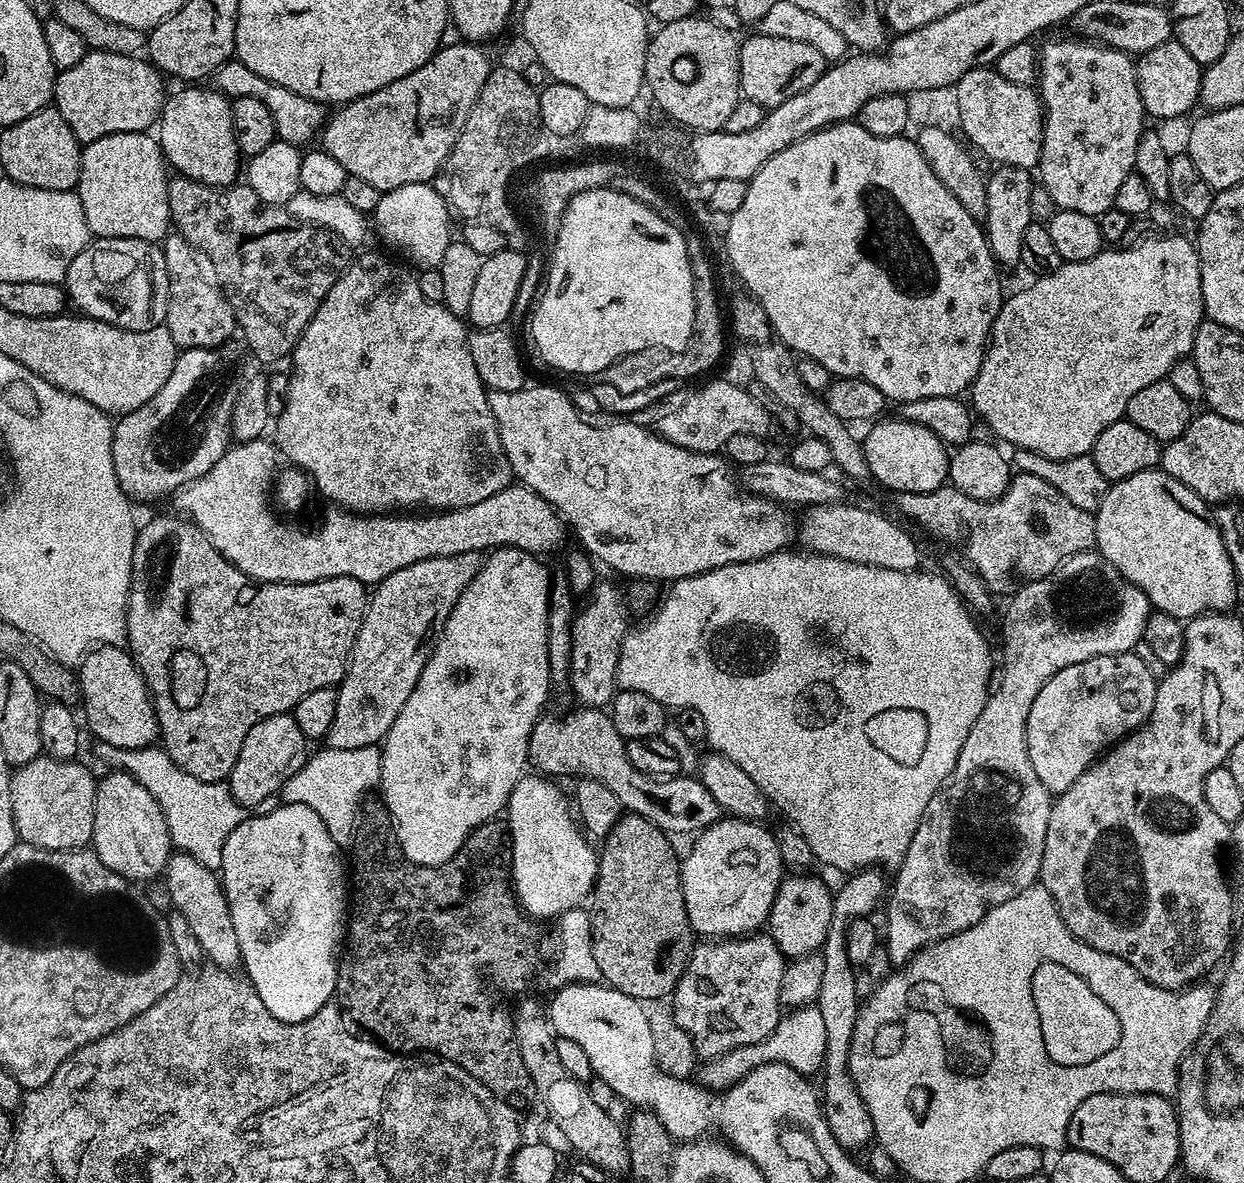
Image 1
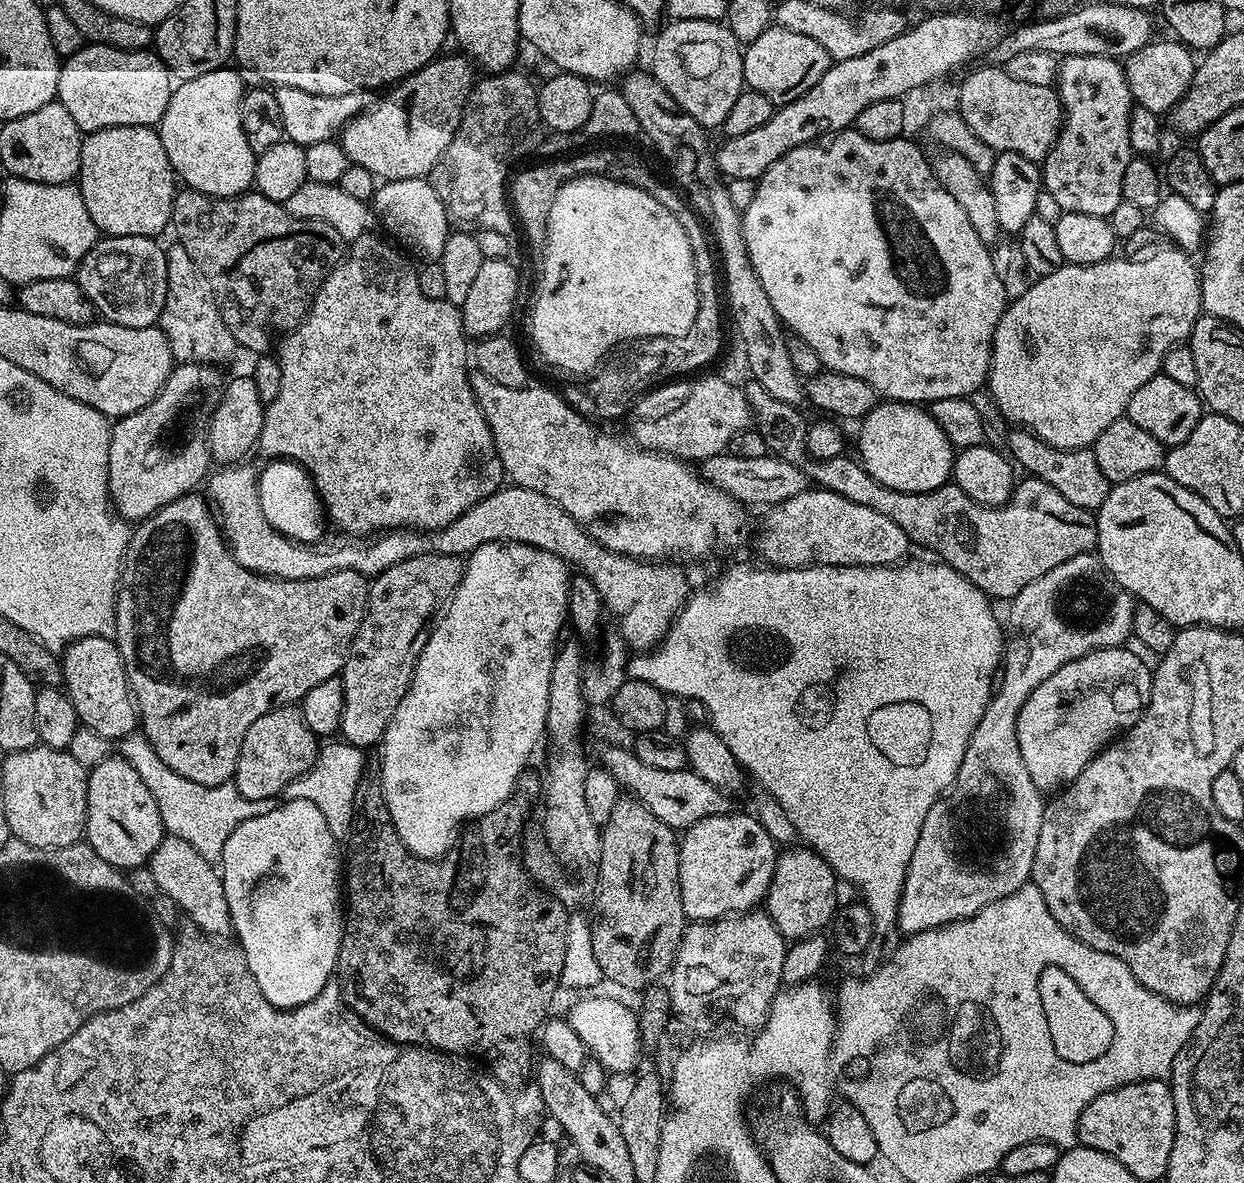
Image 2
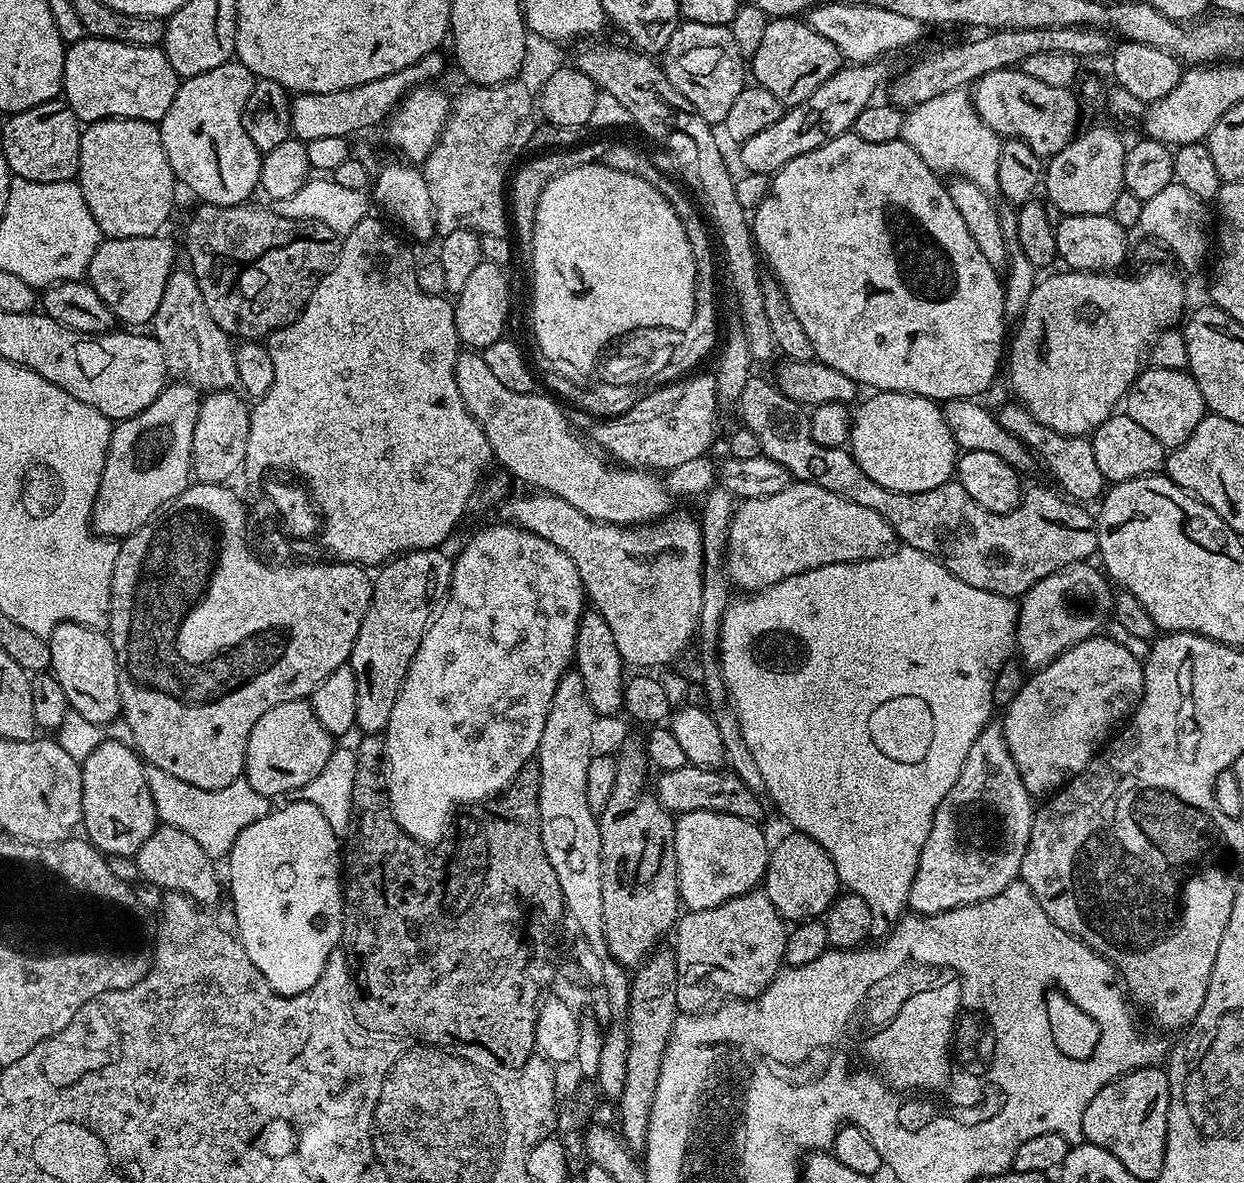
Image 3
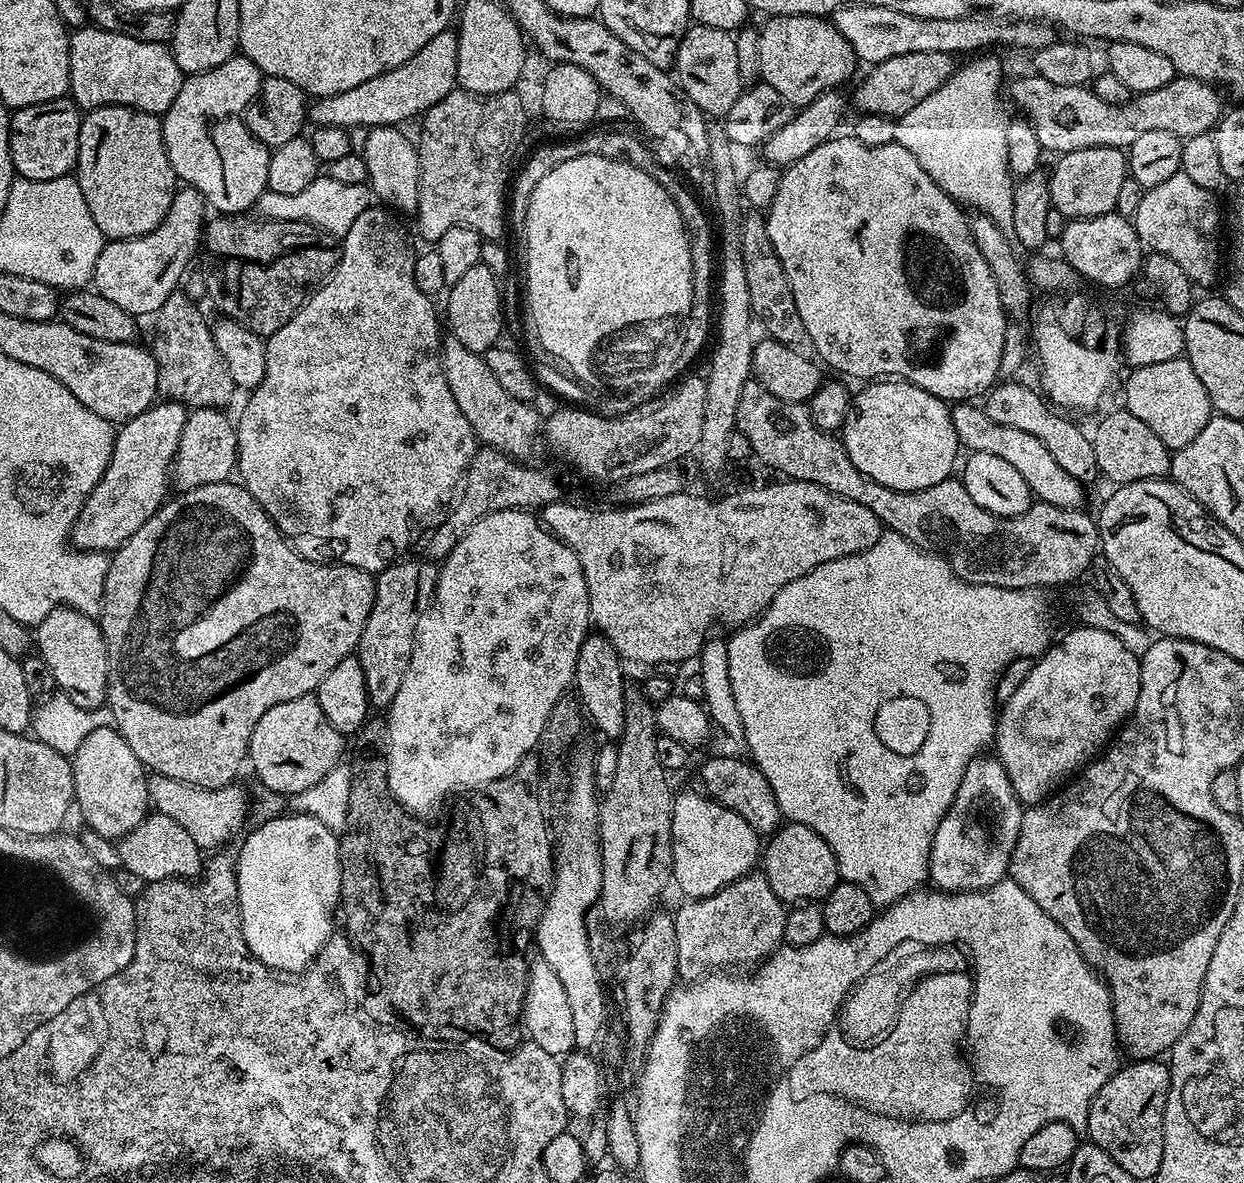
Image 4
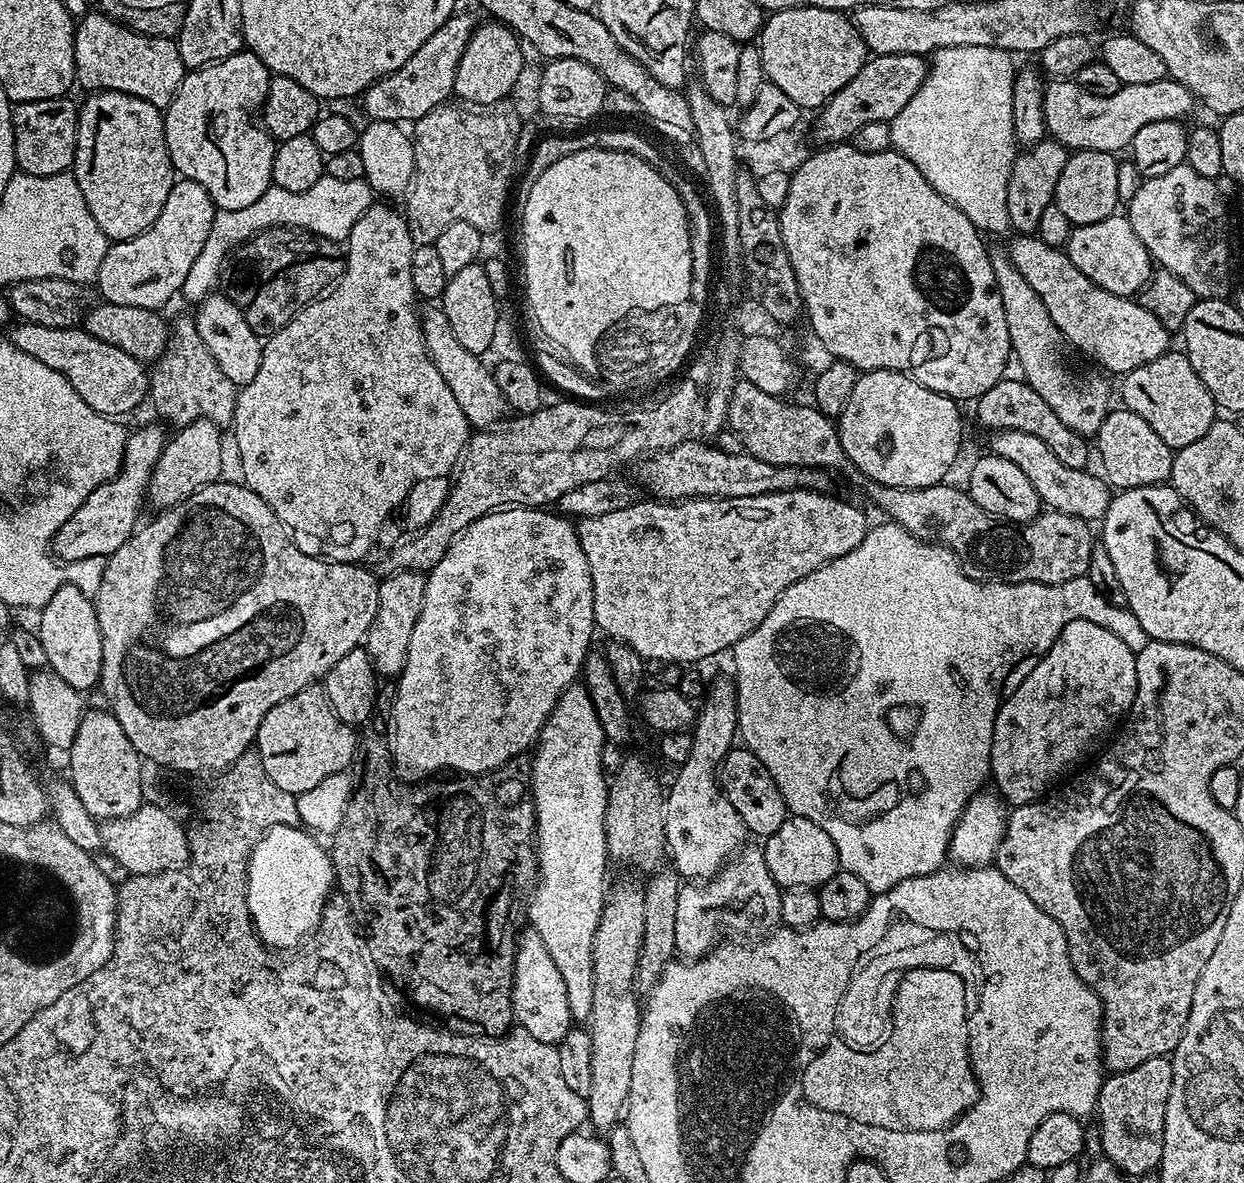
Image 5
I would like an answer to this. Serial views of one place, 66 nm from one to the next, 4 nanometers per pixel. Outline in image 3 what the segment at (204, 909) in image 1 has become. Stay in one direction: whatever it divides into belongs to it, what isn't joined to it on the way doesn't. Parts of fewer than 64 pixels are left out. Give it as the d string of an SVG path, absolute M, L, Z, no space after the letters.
M169 824L157 826L154 834L136 851L134 859L141 877L154 882L154 886L164 889L165 893L183 892L201 906L212 906L217 903L220 888L222 892L222 876L212 865L215 864L213 857L208 856L190 834L182 834L182 830Z

